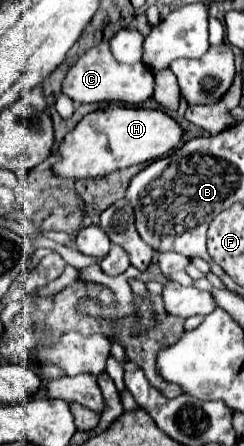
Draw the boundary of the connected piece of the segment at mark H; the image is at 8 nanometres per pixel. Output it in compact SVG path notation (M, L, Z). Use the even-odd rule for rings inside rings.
M109 103L89 115L85 115L77 127L65 135L59 145L61 161L55 163L55 173L69 179L83 177L103 177L111 171L125 169L137 163L149 163L165 157L173 151L183 137L179 121L163 113L161 109L129 107Z

